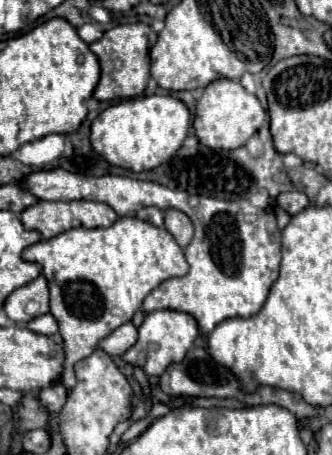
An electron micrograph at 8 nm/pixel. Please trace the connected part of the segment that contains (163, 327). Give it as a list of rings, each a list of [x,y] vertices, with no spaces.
[[[170,309],[152,311],[146,315],[144,323],[138,327],[138,341],[122,355],[122,361],[132,367],[140,367],[146,375],[160,377],[170,363],[178,363],[184,359],[196,335],[198,335],[198,323],[188,313],[170,311]]]

